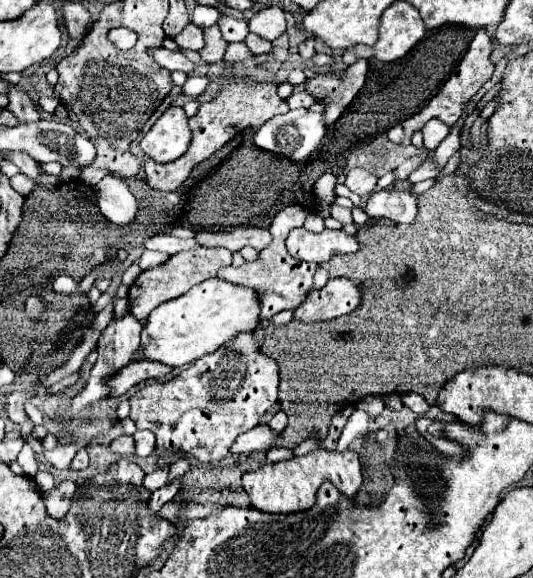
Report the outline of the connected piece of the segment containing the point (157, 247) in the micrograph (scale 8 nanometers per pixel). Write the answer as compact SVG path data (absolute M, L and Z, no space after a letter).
M155 235L149 237L143 243L145 249L153 249L153 251L165 251L167 255L175 255L181 251L191 251L191 249L199 249L199 241L197 239L179 239L173 235Z

